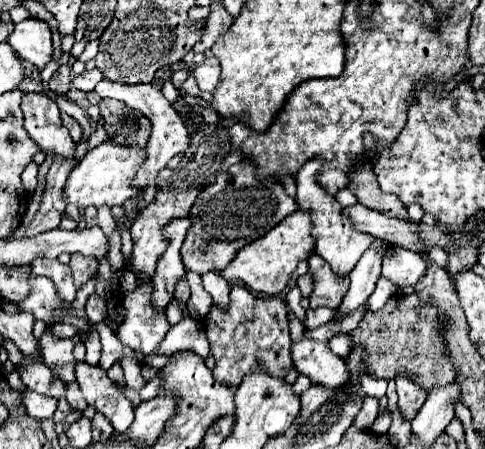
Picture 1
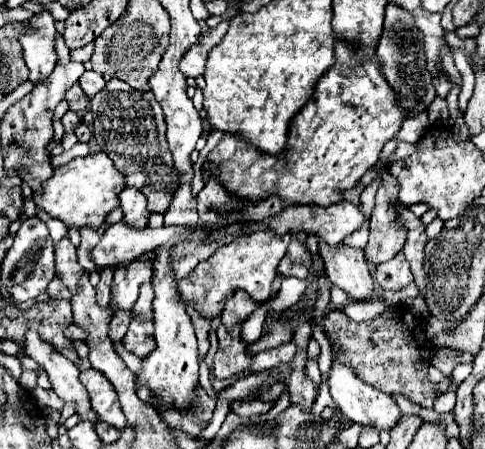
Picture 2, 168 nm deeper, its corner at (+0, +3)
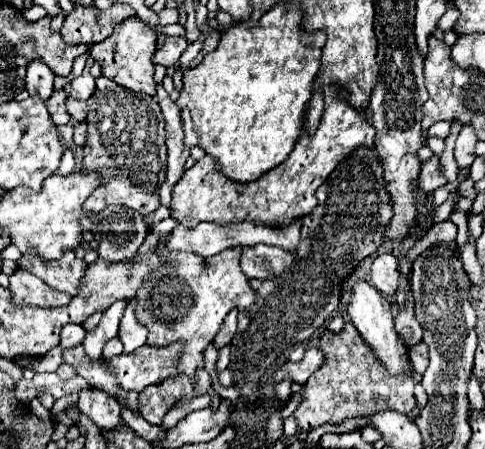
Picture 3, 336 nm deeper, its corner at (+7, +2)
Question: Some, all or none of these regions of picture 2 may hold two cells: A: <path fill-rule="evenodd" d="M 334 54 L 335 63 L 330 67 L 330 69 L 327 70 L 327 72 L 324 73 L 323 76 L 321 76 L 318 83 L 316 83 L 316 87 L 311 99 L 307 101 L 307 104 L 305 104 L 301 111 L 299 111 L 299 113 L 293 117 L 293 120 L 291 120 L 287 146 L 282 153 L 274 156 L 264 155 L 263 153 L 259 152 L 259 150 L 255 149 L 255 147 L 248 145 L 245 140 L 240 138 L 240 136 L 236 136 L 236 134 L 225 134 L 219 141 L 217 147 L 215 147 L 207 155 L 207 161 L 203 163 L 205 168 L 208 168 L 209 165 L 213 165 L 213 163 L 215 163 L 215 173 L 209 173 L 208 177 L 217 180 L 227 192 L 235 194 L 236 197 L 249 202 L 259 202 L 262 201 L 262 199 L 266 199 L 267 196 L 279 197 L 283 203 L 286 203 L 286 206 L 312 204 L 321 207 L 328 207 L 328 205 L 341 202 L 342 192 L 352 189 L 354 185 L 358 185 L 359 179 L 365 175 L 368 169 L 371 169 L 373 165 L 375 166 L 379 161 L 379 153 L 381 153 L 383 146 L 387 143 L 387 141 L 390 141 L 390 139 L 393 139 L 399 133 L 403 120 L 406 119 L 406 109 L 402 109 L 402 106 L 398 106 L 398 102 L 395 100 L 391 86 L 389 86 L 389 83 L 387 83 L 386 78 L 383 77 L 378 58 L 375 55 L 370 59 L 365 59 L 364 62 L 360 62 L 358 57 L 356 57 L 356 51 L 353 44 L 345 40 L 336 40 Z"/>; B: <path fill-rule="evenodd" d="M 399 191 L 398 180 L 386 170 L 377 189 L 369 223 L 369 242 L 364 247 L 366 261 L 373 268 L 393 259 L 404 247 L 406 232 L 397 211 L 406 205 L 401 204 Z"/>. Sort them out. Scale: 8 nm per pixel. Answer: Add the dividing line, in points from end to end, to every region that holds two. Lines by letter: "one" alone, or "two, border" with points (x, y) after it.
A: one
B: one

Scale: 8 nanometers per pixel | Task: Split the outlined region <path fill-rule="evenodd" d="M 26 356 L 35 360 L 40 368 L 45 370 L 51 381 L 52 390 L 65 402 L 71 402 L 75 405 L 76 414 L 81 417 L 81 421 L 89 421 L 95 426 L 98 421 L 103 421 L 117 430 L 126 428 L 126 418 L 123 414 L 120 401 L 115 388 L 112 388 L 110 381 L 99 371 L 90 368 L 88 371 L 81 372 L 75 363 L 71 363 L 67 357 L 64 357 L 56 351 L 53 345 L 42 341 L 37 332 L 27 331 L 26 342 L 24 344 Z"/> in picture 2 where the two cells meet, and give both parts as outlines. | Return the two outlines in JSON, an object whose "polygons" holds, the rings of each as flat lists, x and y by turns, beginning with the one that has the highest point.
{"polygons":[[[27,331,24,344,26,356,35,360,45,370,51,381,52,390,65,402,75,405,76,414,81,421,89,421,92,426,98,423,95,410,91,408,91,400,85,386,80,381,81,370,56,351,53,345,42,341,37,332]],[[93,368,81,372,80,381,87,390,91,408,95,410,98,421,103,421,117,430,126,428,125,414,110,381]]]}

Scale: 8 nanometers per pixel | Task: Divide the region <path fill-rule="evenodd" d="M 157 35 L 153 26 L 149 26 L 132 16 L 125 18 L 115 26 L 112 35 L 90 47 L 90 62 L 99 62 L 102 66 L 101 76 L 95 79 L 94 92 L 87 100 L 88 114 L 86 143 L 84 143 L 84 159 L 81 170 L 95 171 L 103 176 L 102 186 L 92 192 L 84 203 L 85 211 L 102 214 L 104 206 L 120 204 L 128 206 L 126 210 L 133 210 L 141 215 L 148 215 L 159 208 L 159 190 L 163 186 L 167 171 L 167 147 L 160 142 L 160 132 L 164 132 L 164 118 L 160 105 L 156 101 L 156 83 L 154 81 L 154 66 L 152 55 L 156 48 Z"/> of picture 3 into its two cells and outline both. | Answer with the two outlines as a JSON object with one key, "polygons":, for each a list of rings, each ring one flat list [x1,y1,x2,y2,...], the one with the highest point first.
{"polygons":[[[132,16,119,22,111,36,90,47,89,60,90,62,99,62,102,66,101,74,119,86,153,96,156,94,156,83,152,55,157,49,156,41,157,35,154,27,146,24,138,16]],[[103,75,95,81,94,92,87,100,87,140,81,170,95,171,103,176,103,182,87,198,85,211,102,214,104,206,120,204,128,206,126,210,148,215,161,205,159,190,167,171,167,147,160,142,160,132,165,129,160,105,155,95,129,90]]]}

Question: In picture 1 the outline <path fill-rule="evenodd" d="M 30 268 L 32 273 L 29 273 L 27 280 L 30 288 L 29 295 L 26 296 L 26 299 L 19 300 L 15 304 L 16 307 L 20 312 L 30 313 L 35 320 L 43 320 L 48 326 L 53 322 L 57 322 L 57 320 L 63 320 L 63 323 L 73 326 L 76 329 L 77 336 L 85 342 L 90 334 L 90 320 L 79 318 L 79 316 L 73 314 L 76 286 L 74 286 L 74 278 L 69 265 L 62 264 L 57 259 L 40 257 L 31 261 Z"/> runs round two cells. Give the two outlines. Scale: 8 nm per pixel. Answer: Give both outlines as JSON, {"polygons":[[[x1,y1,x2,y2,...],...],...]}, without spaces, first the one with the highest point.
{"polygons":[[[40,257,31,261,30,268,35,275,47,276,54,282,62,300,69,303,74,302,76,286,74,286,74,278,69,265,62,264,57,259]],[[29,273,27,282,29,295,15,304,20,312,30,313,35,320,43,320,48,326,57,320,63,320,63,323,73,326,77,336,85,342,90,334,90,320,73,314,73,303,61,299,55,283,47,276,34,273]]]}

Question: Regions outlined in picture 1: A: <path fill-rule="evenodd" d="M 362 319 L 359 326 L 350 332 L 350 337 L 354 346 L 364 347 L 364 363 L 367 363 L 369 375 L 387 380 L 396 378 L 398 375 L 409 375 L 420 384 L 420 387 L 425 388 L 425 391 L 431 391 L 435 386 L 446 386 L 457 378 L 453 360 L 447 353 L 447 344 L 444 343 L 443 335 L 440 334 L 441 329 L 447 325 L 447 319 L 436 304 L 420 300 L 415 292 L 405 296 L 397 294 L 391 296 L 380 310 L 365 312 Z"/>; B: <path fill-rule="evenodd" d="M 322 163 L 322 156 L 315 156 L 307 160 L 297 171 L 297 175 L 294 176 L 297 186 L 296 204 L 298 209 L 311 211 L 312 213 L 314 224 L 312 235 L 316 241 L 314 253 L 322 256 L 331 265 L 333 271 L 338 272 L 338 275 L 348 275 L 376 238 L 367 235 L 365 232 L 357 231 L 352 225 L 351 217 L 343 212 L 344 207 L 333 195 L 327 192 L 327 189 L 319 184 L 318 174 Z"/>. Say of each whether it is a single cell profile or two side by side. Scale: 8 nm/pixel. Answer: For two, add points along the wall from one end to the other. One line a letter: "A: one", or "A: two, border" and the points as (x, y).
A: one
B: one

